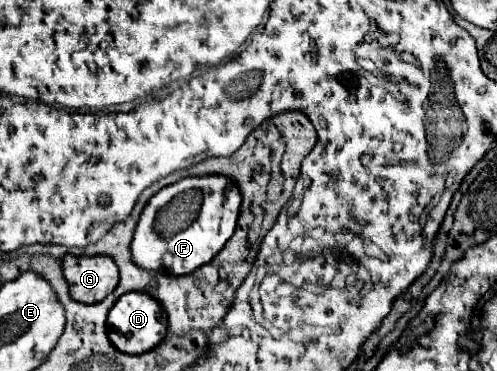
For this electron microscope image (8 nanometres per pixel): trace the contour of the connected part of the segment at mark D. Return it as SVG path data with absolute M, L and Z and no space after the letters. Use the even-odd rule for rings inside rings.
M143 292L123 294L109 310L107 336L111 344L123 354L143 354L147 350L153 350L165 338L165 332L167 332L167 316L159 306L159 302L153 300L149 294Z

